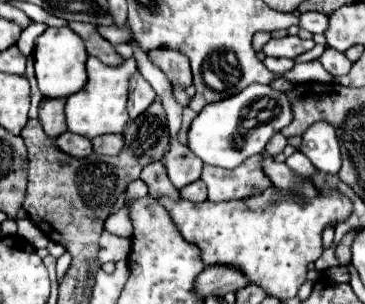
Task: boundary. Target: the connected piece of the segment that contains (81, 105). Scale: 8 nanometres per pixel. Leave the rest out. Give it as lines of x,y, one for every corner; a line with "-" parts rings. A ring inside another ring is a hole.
88,57
86,69
88,69
88,83
82,91
70,95
66,99
66,123
68,123
68,131
94,139
98,135
106,135
106,133
122,133
130,121
128,111
126,111
126,101
128,101
128,79
134,73
136,67
136,59
130,57
124,63
110,67
104,65
100,59
96,57

